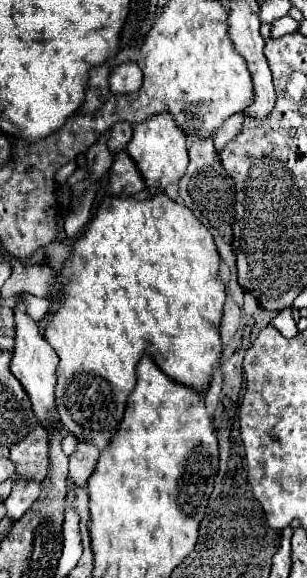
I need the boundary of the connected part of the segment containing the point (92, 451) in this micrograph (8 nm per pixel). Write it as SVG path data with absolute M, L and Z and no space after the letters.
M80 440L76 446L76 452L70 456L70 480L76 486L86 486L96 460L98 460L98 448L94 444L88 444L86 440Z

